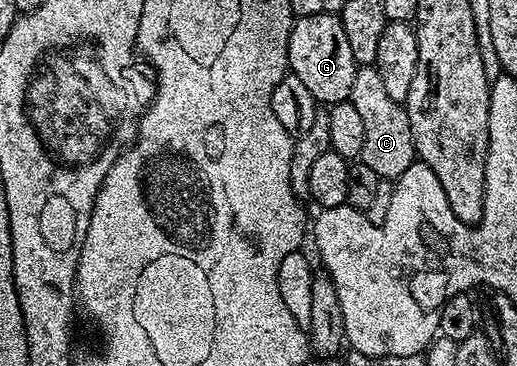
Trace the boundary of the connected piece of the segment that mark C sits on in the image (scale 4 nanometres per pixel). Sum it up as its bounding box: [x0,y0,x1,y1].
[348,66,416,180]

